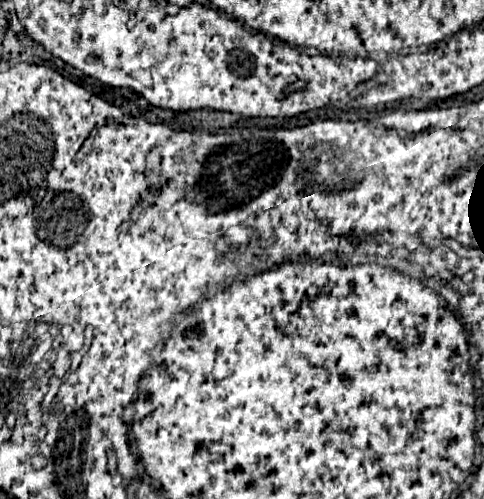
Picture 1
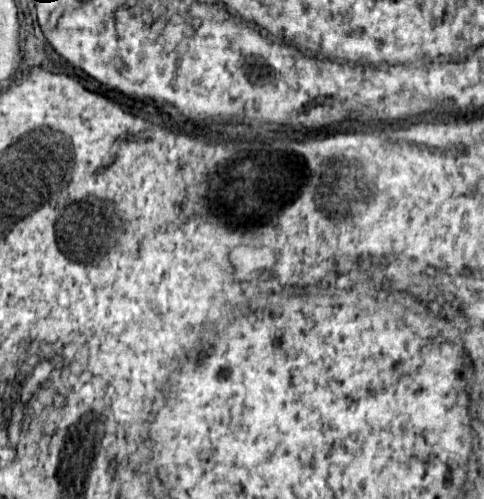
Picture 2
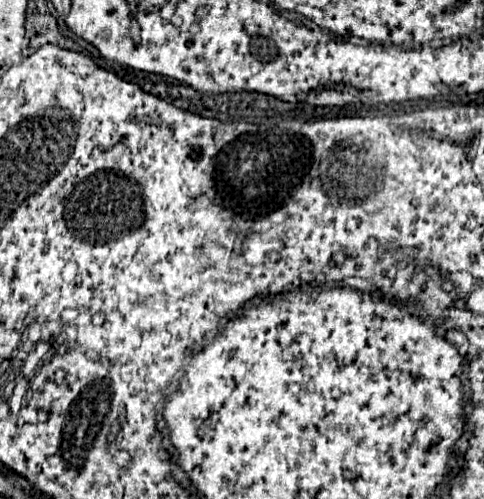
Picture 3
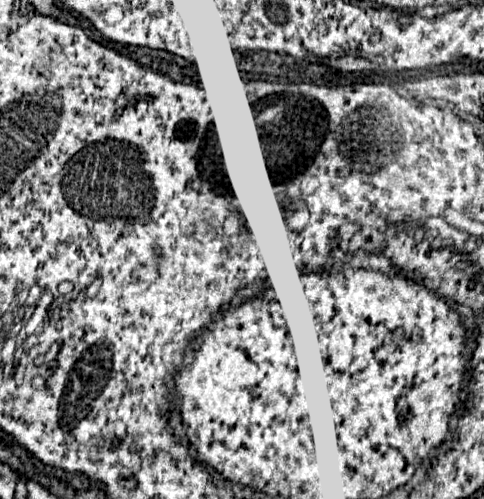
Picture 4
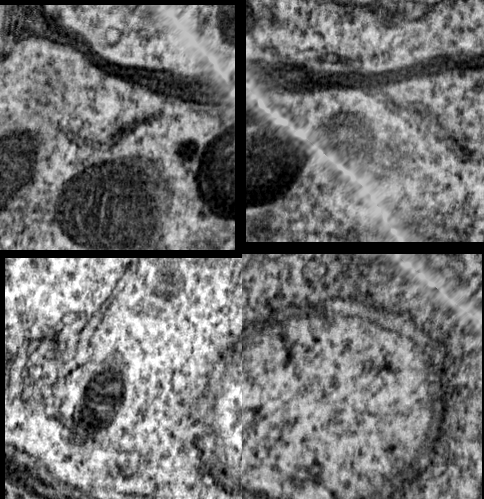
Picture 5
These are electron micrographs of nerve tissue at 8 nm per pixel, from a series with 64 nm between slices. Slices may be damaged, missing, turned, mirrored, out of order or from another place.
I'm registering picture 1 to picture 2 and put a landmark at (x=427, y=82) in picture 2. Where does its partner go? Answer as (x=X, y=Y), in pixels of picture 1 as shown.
(x=406, y=67)

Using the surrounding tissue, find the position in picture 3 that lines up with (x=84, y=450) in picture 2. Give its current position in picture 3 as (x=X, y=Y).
(x=86, y=428)

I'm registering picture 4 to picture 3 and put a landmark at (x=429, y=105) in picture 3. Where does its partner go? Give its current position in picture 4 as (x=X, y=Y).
(x=440, y=76)

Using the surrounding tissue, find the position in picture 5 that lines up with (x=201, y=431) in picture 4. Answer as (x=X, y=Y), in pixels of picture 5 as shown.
(x=215, y=456)

